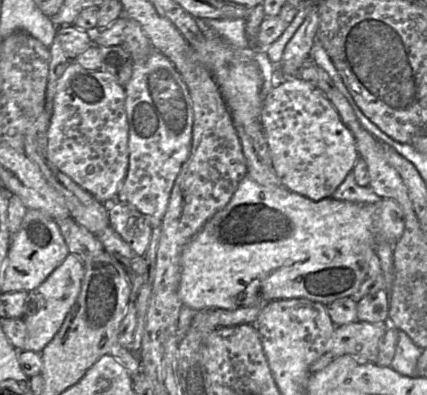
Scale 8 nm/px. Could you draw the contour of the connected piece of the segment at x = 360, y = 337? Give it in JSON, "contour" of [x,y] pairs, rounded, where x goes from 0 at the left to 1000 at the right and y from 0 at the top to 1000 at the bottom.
{"contour":[[[834,813],[787,825],[763,873],[763,891],[726,927],[735,944],[759,934],[785,906],[820,899],[883,919],[885,871],[911,820]]]}

